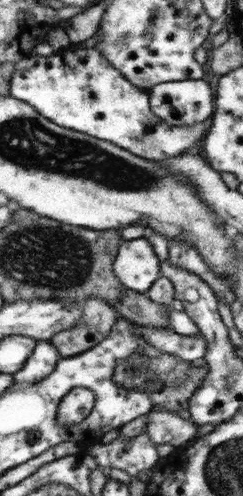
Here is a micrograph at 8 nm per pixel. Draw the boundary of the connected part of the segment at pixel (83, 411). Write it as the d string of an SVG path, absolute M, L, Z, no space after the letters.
M78 387L64 400L57 413L60 425L74 425L84 421L94 410L96 395L88 387Z

